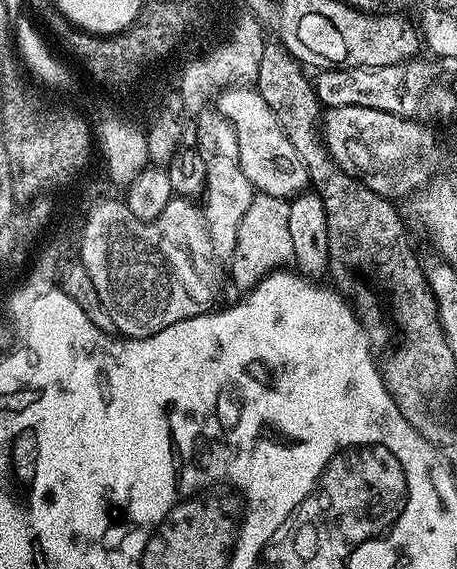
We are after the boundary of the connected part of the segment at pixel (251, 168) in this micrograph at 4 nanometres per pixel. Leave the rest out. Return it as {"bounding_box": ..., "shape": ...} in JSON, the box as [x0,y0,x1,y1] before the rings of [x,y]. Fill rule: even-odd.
{"bounding_box":[215,84,306,200],"shape":[[[245,84],[226,87],[216,95],[215,107],[234,126],[239,146],[236,163],[254,191],[289,200],[306,189],[305,166],[258,89]]]}

